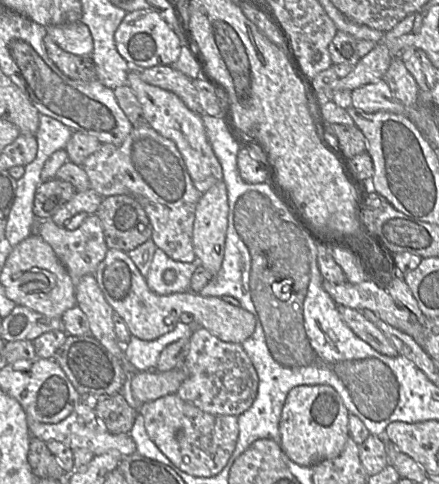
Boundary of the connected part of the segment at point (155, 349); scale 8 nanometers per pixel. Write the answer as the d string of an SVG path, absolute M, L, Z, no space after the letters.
M178 322L175 328L161 337L145 341L131 335L129 342L124 346L124 355L127 361L138 371L157 371L158 357L162 350L169 344L179 339L192 335L193 328L190 324Z

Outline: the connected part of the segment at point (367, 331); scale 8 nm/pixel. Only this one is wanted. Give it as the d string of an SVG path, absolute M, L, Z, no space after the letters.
M338 305L337 310L342 320L355 335L369 344L374 350L389 357L396 357L399 355L392 343L362 314L361 311L342 305Z

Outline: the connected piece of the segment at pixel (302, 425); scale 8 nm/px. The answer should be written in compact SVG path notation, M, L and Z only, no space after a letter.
M329 385L292 388L285 399L279 423L283 452L291 461L304 467L313 467L323 460L337 457L350 436L349 414L340 395Z

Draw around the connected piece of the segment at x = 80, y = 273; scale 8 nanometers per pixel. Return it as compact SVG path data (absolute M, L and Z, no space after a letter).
M96 214L87 216L79 227L74 230L59 227L49 218L40 219L37 224L37 233L51 246L62 265L66 268L74 286L83 276L94 275L109 249L104 239L101 221Z

